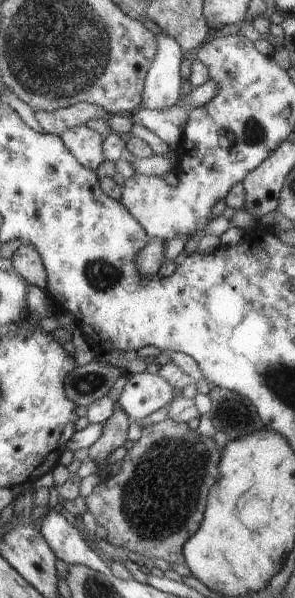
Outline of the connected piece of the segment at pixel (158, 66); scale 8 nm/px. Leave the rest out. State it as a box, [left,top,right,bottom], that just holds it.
[141,32,183,111]

